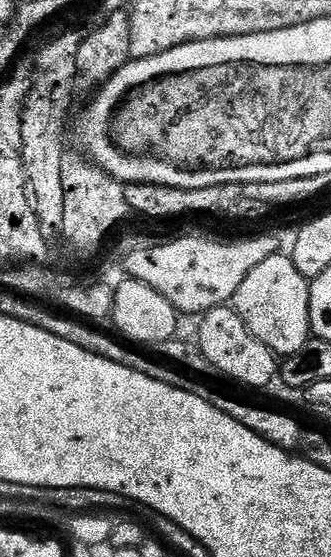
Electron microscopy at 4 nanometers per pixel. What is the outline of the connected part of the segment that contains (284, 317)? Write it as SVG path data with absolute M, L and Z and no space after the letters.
M280 253L261 261L237 289L233 300L236 313L245 321L249 333L261 341L277 357L297 353L312 338L309 317L309 280L300 273L297 265L286 254Z

